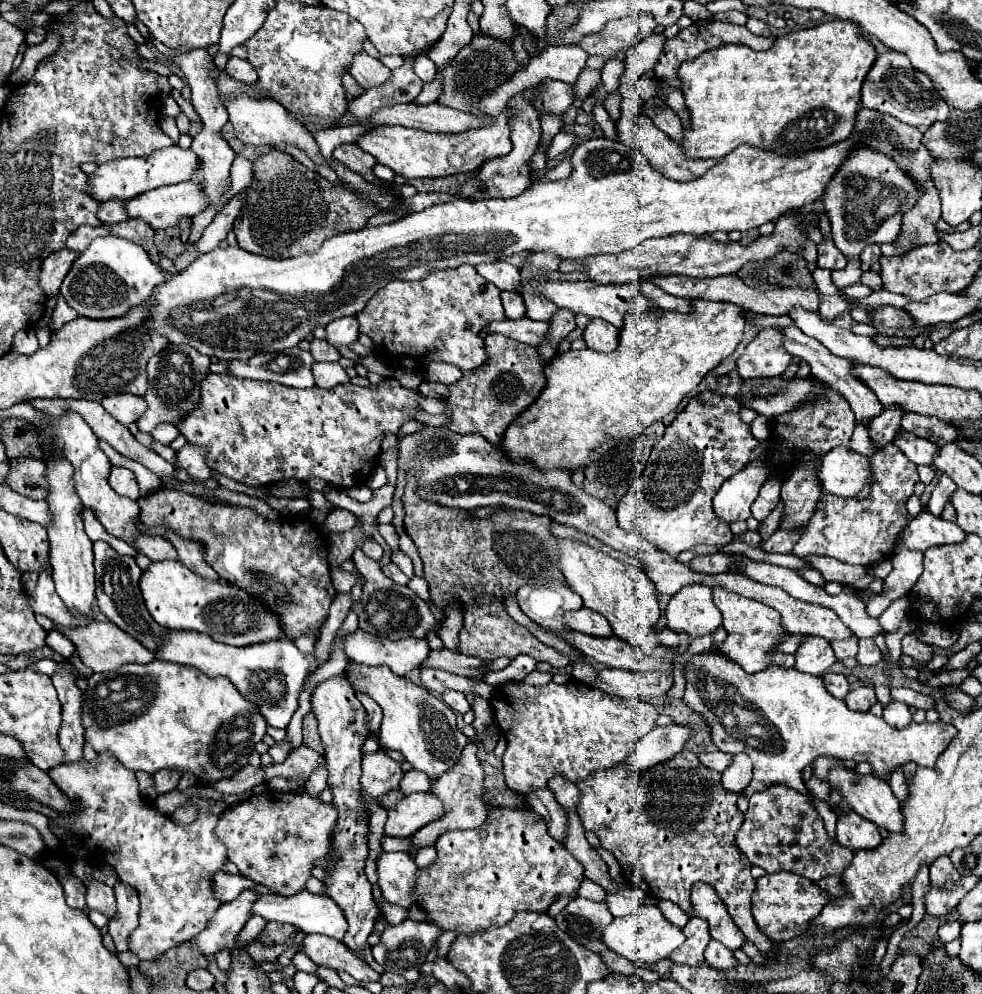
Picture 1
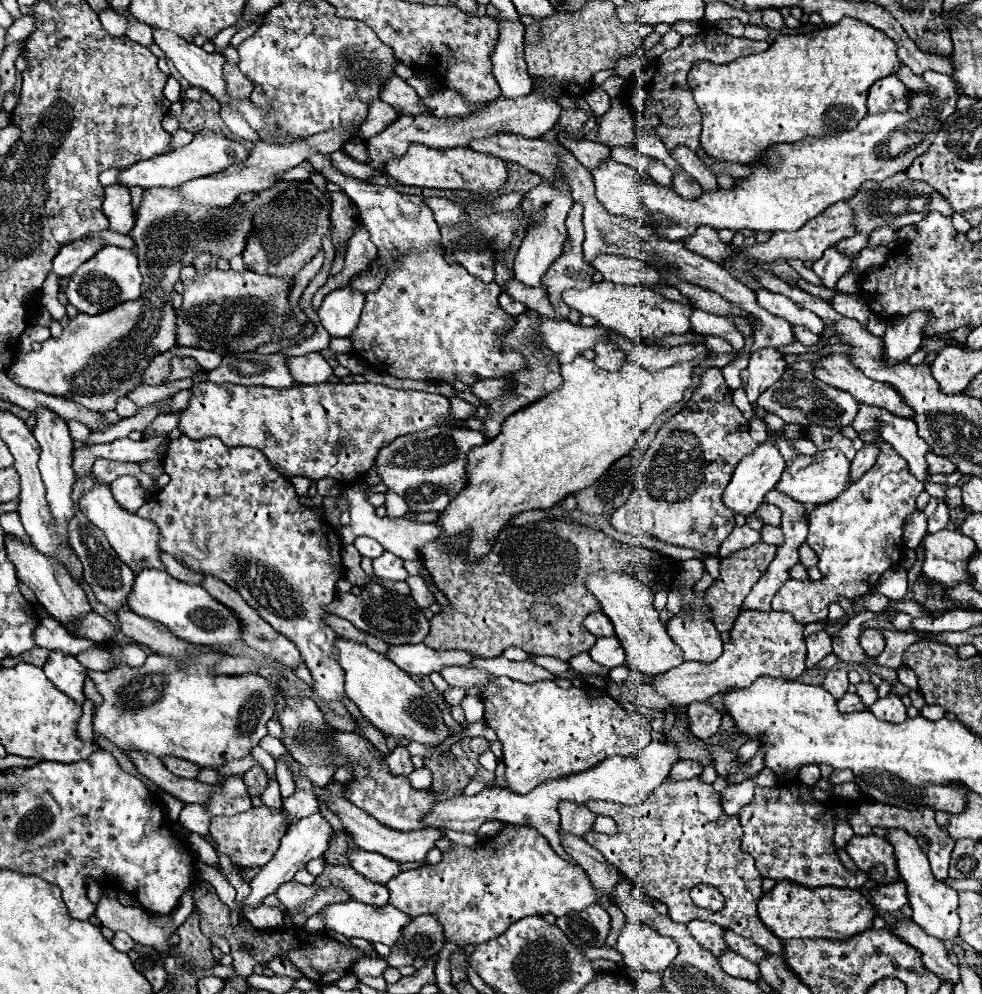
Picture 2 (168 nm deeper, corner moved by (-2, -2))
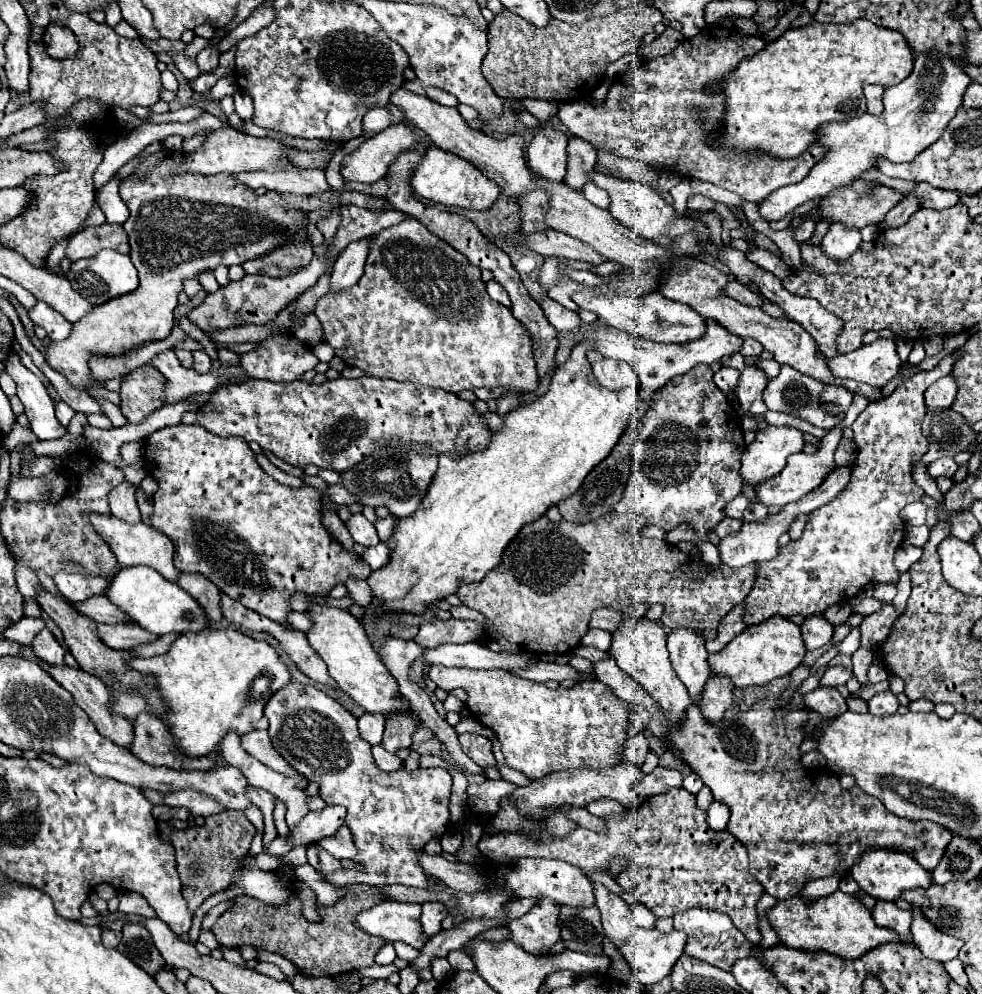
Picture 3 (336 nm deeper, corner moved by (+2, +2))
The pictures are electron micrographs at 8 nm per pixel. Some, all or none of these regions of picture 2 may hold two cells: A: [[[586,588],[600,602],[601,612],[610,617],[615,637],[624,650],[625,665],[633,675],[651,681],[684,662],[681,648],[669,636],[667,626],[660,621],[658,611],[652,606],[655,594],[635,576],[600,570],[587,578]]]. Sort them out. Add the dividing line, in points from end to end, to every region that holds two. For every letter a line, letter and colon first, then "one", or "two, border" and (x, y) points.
A: one

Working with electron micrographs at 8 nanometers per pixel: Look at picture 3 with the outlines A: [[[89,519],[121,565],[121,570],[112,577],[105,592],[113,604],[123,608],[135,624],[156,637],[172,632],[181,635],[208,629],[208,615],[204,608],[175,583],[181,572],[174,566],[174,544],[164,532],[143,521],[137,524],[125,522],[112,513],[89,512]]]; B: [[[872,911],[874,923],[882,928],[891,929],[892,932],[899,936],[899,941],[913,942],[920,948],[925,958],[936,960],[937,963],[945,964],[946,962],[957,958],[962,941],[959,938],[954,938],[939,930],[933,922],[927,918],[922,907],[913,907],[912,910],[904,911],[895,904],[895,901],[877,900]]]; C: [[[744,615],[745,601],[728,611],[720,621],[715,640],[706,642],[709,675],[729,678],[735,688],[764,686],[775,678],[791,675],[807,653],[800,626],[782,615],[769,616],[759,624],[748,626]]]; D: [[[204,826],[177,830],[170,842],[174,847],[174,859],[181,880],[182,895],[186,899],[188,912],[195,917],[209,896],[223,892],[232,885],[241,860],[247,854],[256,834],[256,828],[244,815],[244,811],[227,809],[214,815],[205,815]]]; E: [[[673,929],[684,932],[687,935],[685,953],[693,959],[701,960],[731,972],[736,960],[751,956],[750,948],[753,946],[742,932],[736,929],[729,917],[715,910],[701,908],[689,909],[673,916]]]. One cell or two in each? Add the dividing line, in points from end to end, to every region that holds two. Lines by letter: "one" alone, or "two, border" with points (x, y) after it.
A: two, border (121, 567), (140, 564), (149, 565), (174, 582)
B: two, border (911, 910), (910, 930), (913, 941)
C: two, border (747, 625), (720, 651), (709, 653)
D: one
E: one

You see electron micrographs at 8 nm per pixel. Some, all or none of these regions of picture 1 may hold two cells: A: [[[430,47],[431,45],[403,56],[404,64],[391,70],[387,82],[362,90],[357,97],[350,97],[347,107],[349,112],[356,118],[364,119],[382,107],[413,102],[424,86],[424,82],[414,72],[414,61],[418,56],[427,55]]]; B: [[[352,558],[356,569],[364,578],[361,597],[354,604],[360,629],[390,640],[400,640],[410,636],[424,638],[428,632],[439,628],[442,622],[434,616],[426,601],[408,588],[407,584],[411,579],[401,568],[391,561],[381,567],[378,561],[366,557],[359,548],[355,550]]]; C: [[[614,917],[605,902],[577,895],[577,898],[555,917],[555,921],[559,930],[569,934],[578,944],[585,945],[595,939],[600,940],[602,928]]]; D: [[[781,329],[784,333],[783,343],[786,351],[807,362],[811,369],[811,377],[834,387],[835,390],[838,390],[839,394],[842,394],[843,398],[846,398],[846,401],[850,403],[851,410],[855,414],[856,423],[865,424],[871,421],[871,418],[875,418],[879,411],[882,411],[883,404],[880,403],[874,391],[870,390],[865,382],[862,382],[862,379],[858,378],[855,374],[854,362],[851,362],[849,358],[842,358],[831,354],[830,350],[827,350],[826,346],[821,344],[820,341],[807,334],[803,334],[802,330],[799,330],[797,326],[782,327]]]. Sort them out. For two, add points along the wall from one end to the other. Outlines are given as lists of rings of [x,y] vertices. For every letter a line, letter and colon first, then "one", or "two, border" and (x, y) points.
A: one
B: two, border (382, 567), (381, 569), (390, 578), (397, 583), (406, 585)
C: one
D: one

